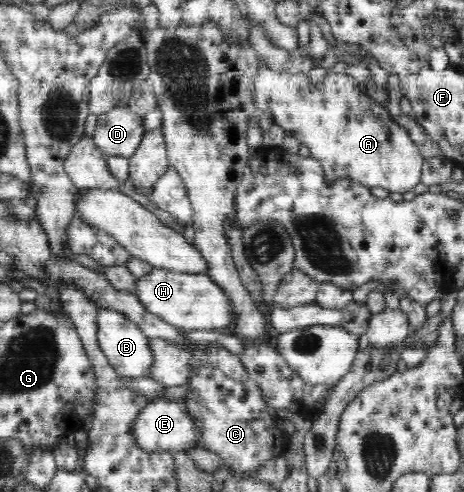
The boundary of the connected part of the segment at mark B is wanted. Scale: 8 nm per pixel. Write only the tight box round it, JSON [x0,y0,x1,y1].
[96,305,154,379]

